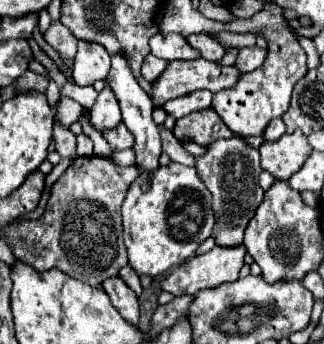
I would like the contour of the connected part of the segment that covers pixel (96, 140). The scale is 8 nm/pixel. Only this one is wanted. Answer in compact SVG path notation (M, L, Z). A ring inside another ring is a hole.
M83 109L82 115L79 118L79 122L82 125L83 133L88 135L93 141L94 154L101 157L111 158L110 156L112 155L112 151L107 141L104 139L103 135L100 132L94 130L94 128L91 127L91 125L85 118L86 113L87 110Z

